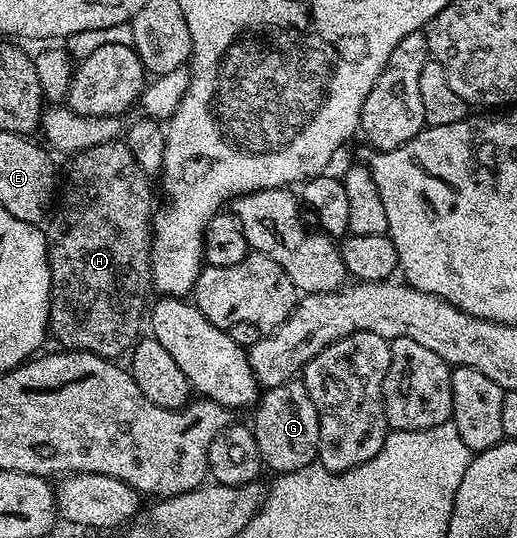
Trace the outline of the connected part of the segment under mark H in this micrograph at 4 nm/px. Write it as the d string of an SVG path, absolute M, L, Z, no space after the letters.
M120 138L81 150L71 162L70 171L66 174L66 187L61 187L56 209L44 226L46 262L50 265L48 330L52 338L59 342L59 347L118 360L122 353L123 357L133 350L135 342L143 333L144 315L148 310L146 293L152 290L150 252L152 215L156 205L154 194L150 191L151 175Z

